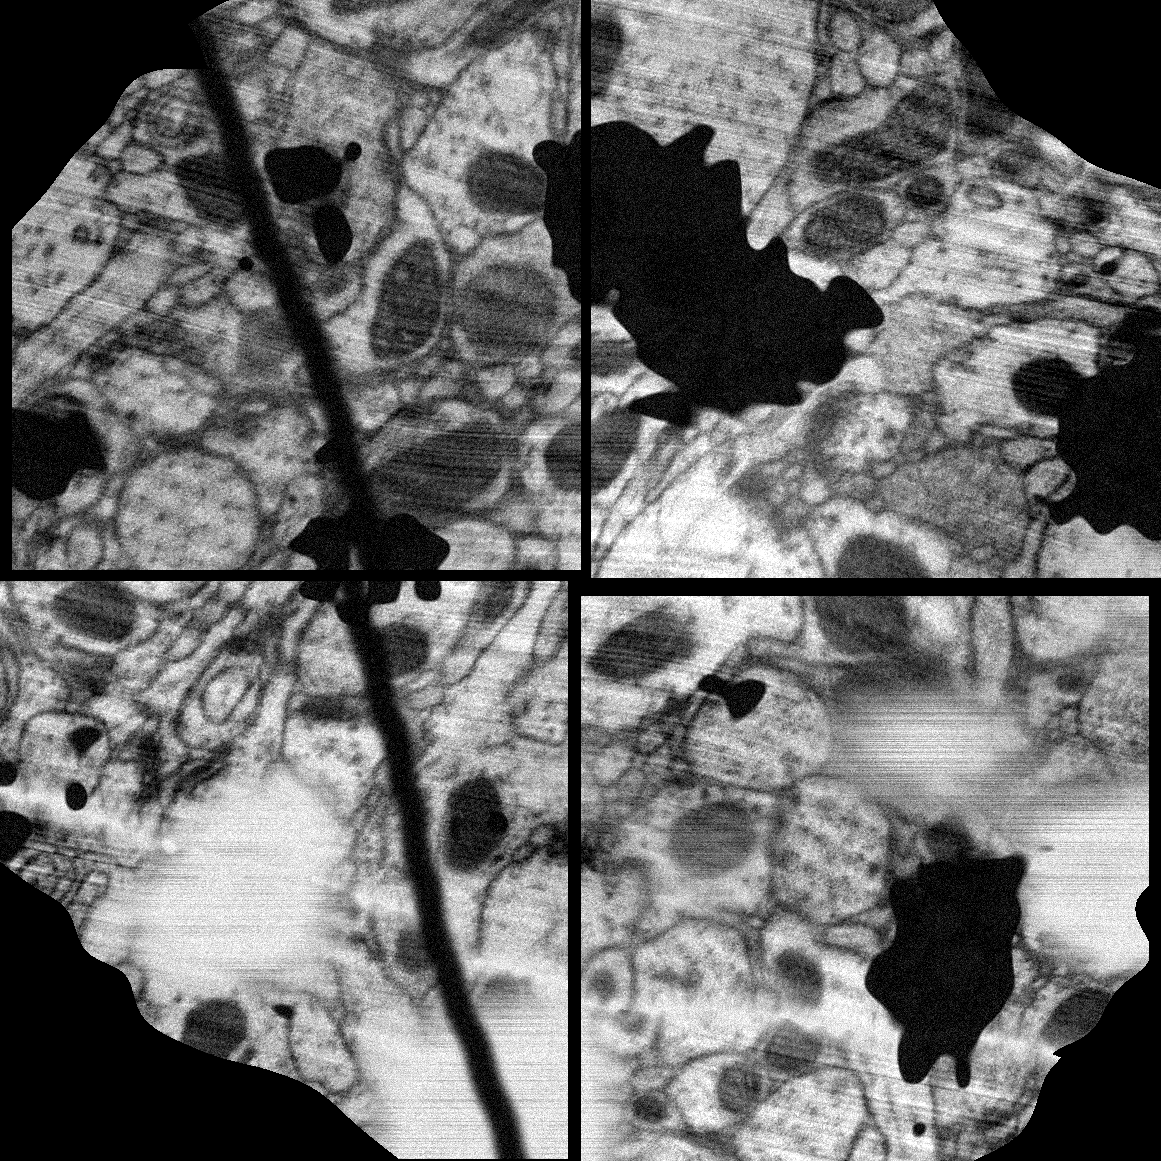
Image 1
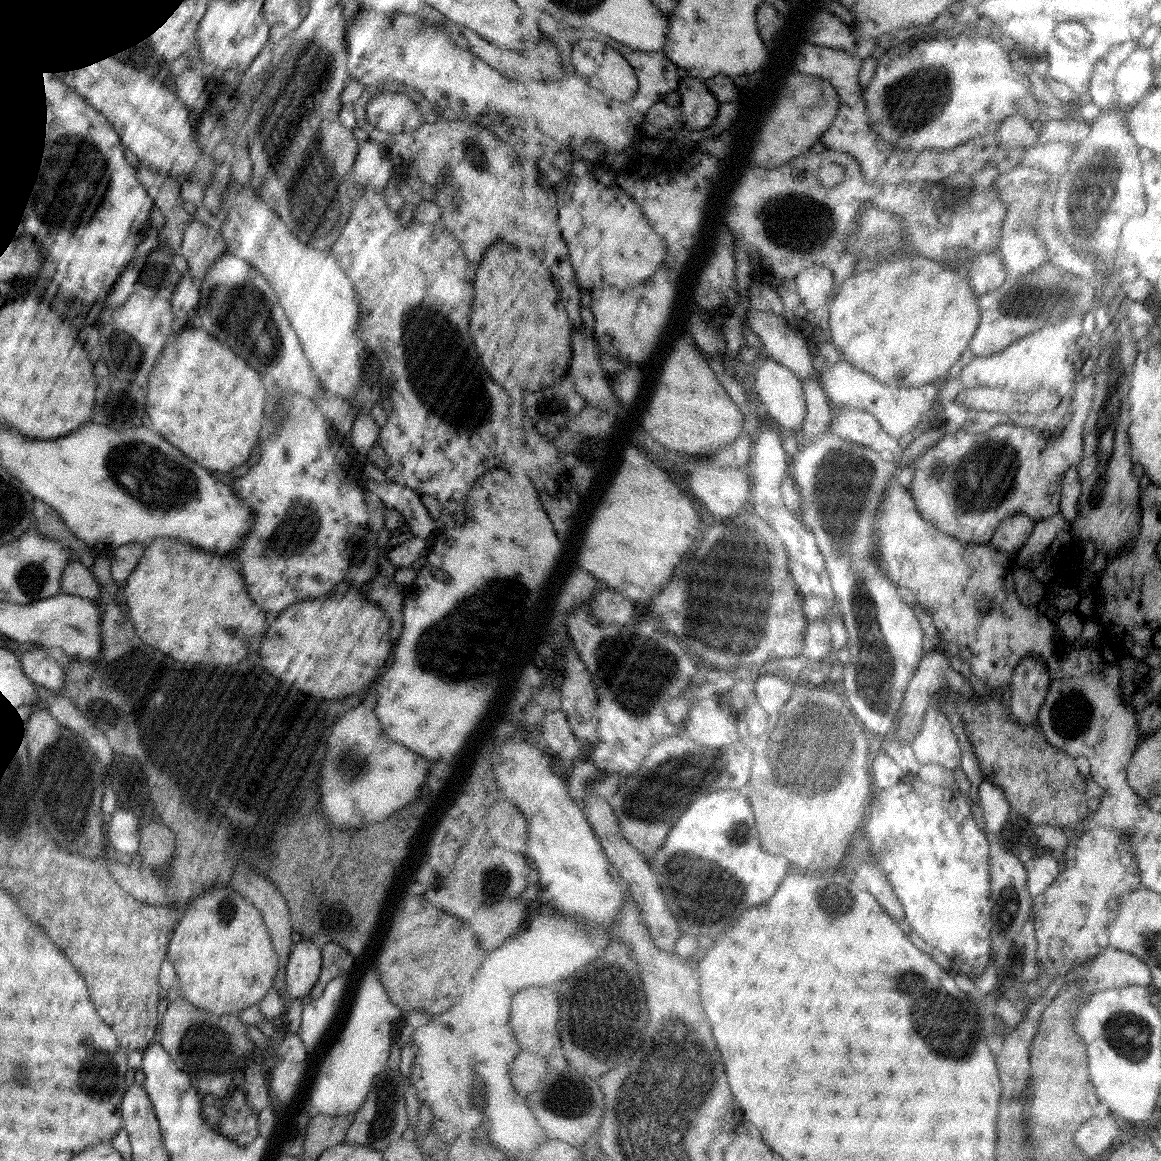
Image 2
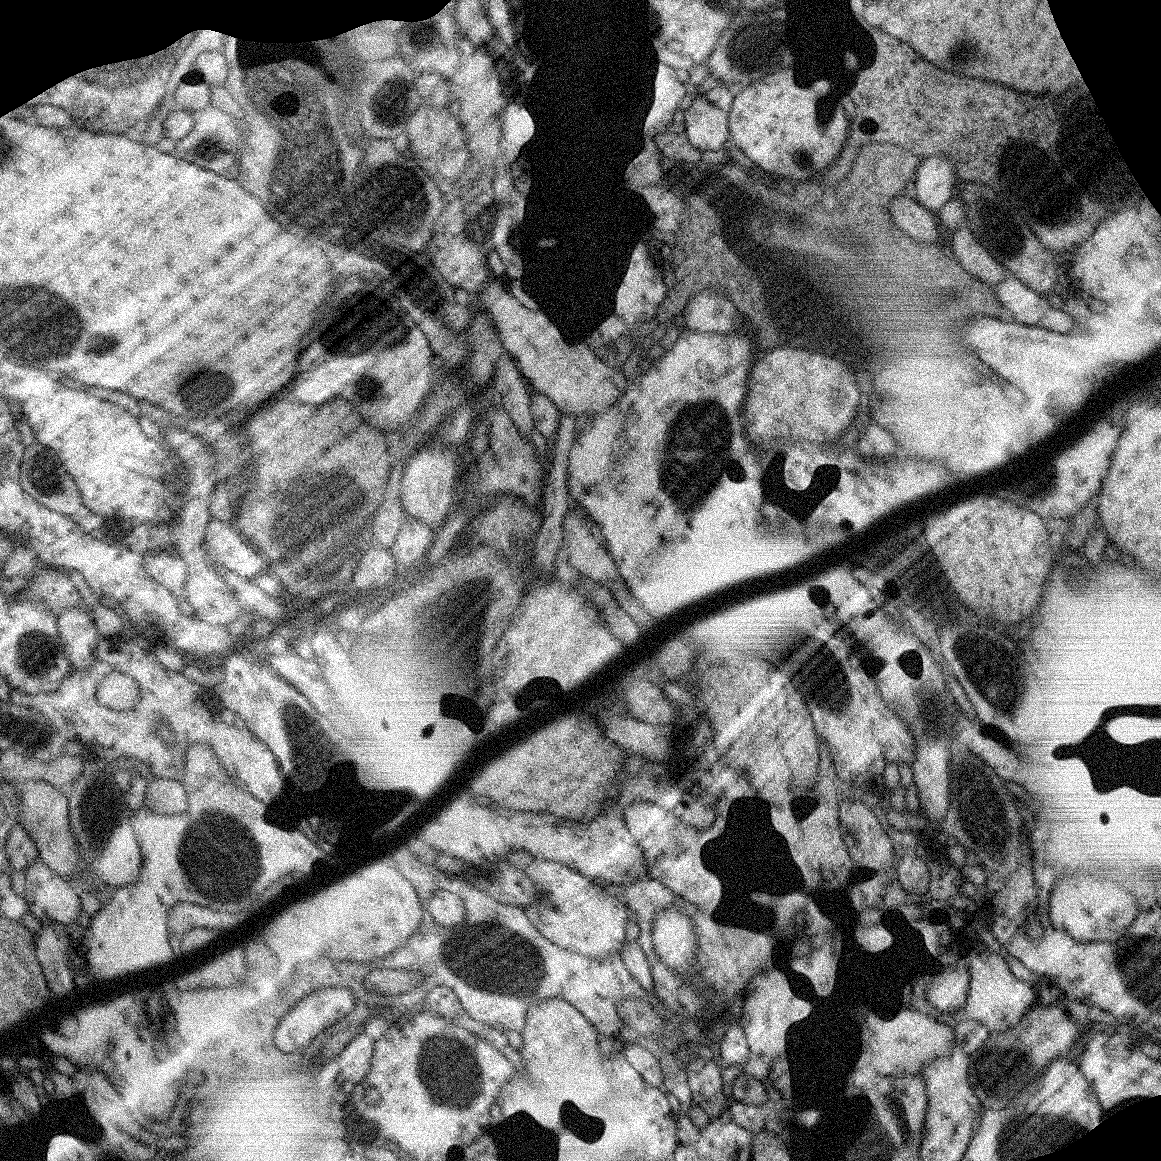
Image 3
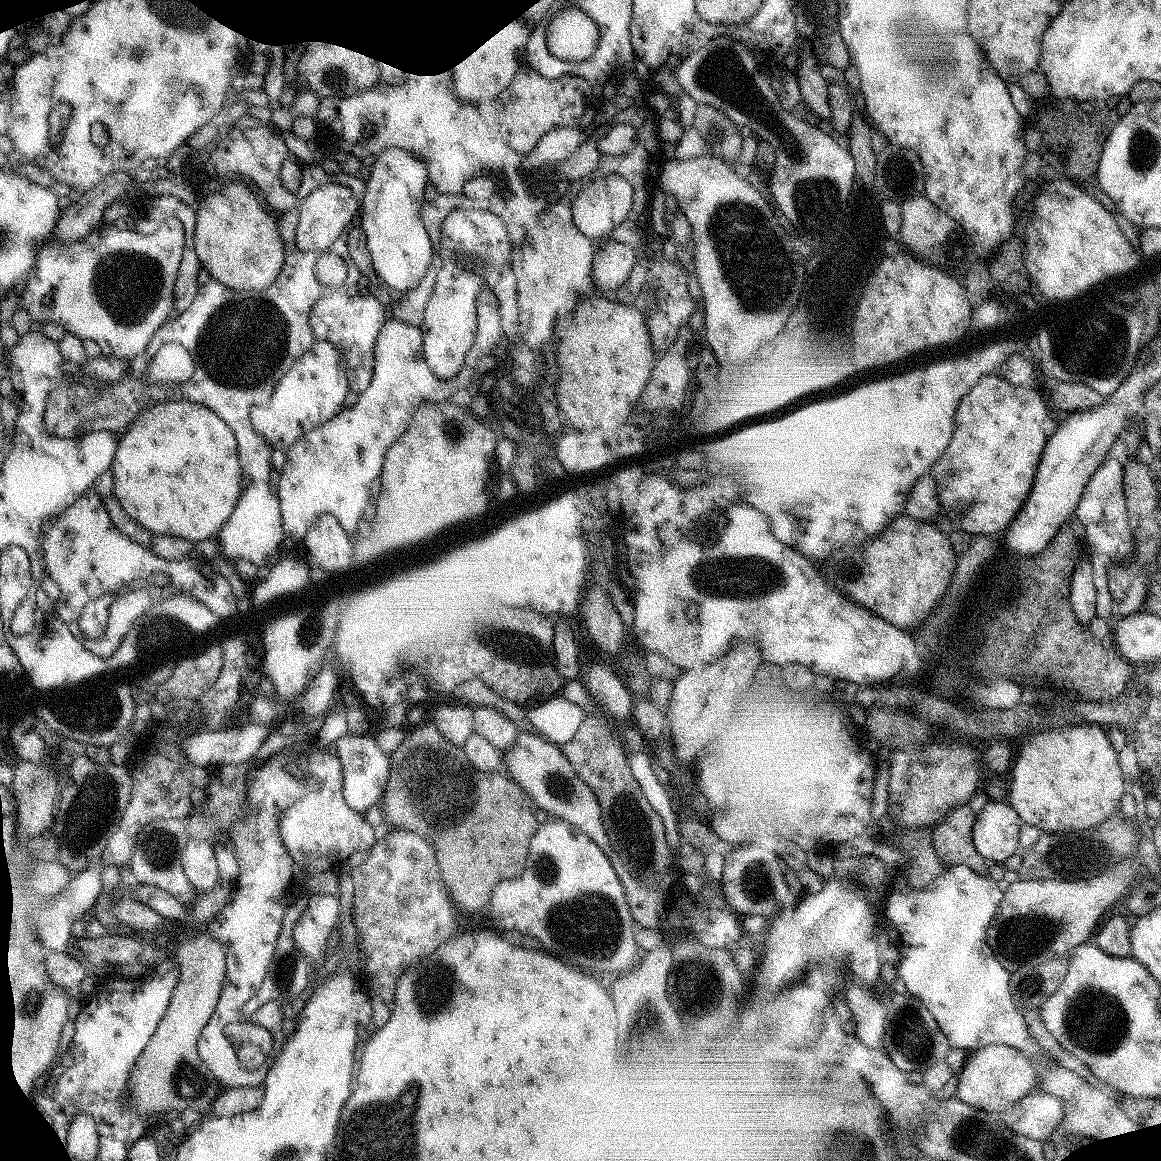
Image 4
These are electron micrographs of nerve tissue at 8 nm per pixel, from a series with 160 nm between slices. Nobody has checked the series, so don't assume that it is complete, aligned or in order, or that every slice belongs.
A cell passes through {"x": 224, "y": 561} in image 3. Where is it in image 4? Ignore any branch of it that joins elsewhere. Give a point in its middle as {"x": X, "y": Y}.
{"x": 364, "y": 771}

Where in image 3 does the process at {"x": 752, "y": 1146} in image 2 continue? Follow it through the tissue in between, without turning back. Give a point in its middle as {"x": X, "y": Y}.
{"x": 208, "y": 144}

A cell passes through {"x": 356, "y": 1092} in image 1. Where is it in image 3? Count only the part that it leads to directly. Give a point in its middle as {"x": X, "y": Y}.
{"x": 1000, "y": 1000}

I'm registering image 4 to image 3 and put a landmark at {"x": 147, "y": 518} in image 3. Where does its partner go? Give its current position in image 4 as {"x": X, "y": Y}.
{"x": 317, "y": 892}

